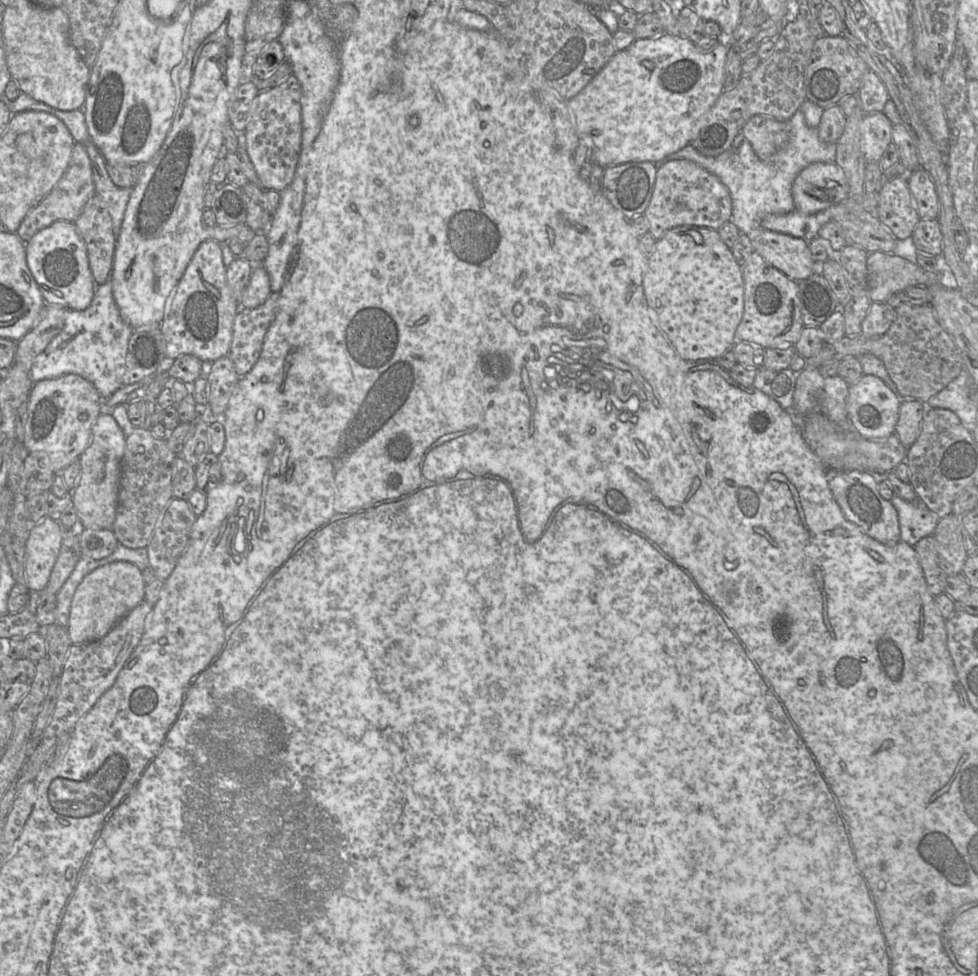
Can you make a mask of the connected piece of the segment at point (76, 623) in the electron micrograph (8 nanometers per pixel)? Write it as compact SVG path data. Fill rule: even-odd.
M115 561L84 577L77 587L70 608L68 634L73 644L103 638L117 623L145 599L142 571L133 563Z

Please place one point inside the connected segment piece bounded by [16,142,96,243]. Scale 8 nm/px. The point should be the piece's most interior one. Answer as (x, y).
(65, 202)

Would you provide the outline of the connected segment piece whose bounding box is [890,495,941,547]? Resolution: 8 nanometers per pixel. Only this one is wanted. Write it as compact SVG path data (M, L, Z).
M893 495L890 501L898 513L900 542L914 547L922 538L934 535L941 518L920 499L906 501Z

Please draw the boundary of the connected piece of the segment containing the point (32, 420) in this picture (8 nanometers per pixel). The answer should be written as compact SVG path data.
M65 374L33 384L29 394L23 445L29 453L44 453L54 473L61 473L89 446L92 426L103 411L103 399L94 385L77 374Z

